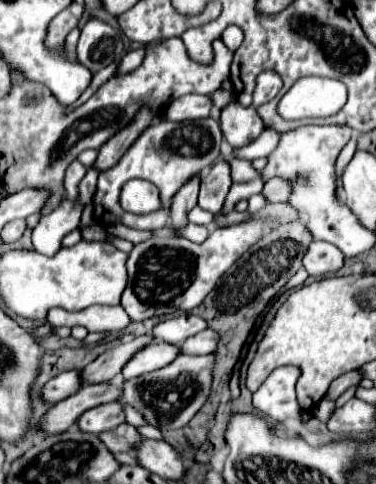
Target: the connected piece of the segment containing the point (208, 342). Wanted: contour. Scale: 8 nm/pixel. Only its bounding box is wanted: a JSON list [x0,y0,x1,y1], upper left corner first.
[182,328,220,354]

